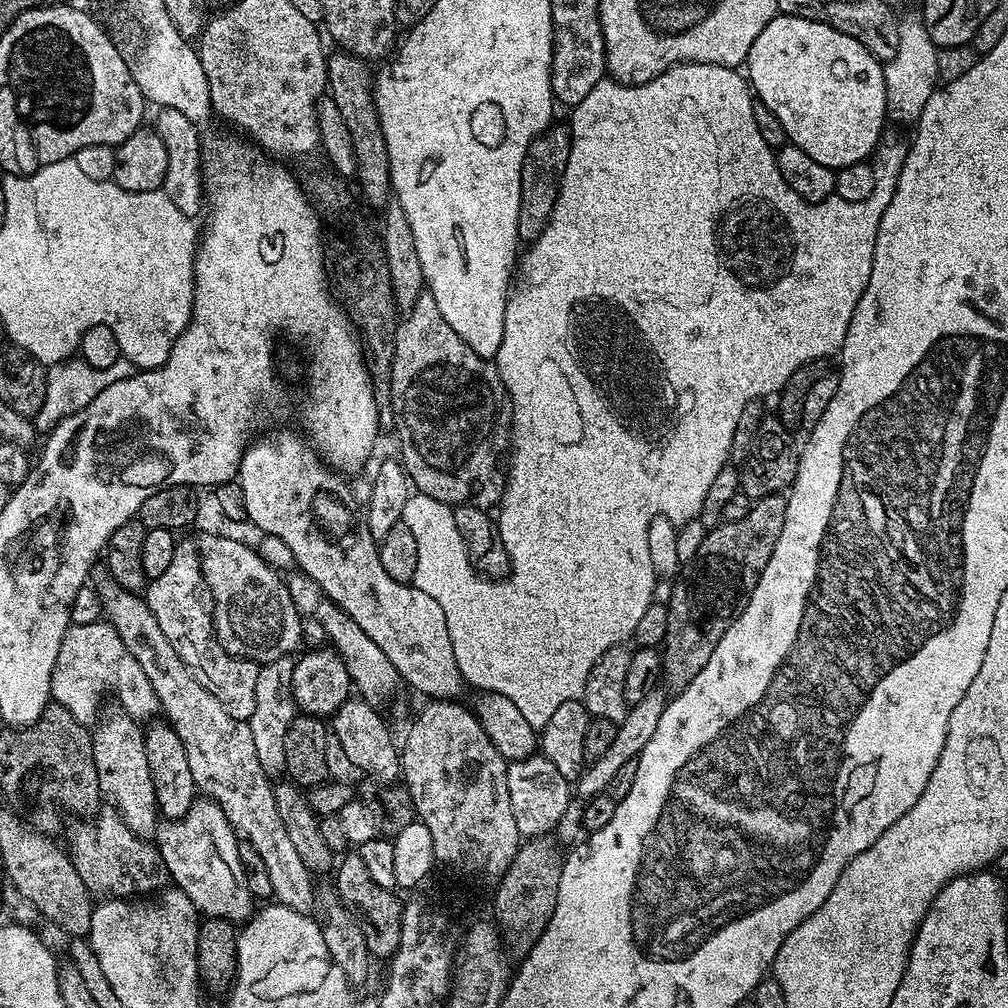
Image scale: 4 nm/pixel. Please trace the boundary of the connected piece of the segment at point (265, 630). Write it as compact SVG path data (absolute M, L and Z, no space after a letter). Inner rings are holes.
M228 536L199 537L200 565L212 593L212 619L218 642L232 656L267 662L295 653L304 628L290 598L285 577L279 576L255 547Z

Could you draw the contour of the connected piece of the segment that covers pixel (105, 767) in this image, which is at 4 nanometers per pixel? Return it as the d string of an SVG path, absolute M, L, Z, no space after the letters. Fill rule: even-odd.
M115 710L101 719L92 732L94 766L98 770L101 793L113 800L115 811L130 826L136 836L152 838L157 835L158 807L156 791L150 776L150 762L146 762L145 729L123 710Z

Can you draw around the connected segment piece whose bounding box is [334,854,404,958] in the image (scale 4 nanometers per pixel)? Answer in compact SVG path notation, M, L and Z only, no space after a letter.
M352 854L335 869L336 889L335 895L341 904L347 906L354 913L356 921L362 926L362 934L366 938L366 946L373 957L391 957L395 952L400 935L402 934L402 900L391 888L383 888L370 876L370 870L366 870L366 862L362 862L359 854Z

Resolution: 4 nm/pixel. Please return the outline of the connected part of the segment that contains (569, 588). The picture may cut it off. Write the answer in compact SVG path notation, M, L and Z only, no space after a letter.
M677 64L676 67L667 68L665 72L658 74L654 79L648 80L644 84L621 84L618 80L605 78L598 82L598 86L594 86L594 90L590 90L590 94L586 94L586 98L582 98L582 102L574 105L571 112L572 145L570 146L570 158L566 162L564 177L560 179L560 193L552 207L548 225L540 231L540 235L535 240L527 245L528 253L525 256L523 253L522 259L519 261L518 279L515 281L514 291L509 295L508 305L504 311L502 346L498 346L498 350L494 354L496 369L502 378L502 382L508 387L508 394L512 398L512 407L514 408L514 486L507 494L504 539L502 539L502 542L505 543L510 571L503 578L489 578L472 568L471 562L467 558L467 551L464 549L463 538L459 536L458 527L455 525L453 505L447 500L430 498L424 492L409 495L404 507L402 521L402 524L413 532L414 539L418 544L417 570L414 583L417 588L426 590L426 594L430 594L430 598L434 598L438 602L438 606L444 608L446 630L450 630L450 646L454 646L454 662L460 673L463 674L465 681L476 682L482 686L481 688L487 688L491 692L500 692L506 698L510 698L510 702L514 702L514 706L518 706L522 710L526 722L530 722L530 726L537 730L544 729L550 714L554 714L554 710L558 710L558 706L562 706L562 702L583 697L588 675L592 673L597 658L606 649L611 648L613 644L631 637L635 633L642 614L646 614L646 610L654 603L652 591L656 588L658 575L651 564L650 545L647 541L647 527L650 526L651 519L660 513L670 518L676 518L677 515L688 516L691 512L700 512L703 510L704 503L707 502L712 488L717 487L718 481L712 477L712 462L710 462L712 460L712 448L728 446L728 420L736 420L736 404L745 404L749 401L749 397L728 378L728 354L724 354L724 352L728 352L728 342L732 342L732 344L736 342L736 312L738 310L742 312L750 304L758 306L758 302L762 304L762 300L764 302L770 302L770 300L772 302L786 302L786 298L794 298L792 302L796 302L796 304L806 302L804 308L810 308L810 304L814 304L814 310L822 310L822 316L824 316L824 328L820 330L824 334L822 355L825 358L835 357L839 353L837 345L846 338L848 327L854 318L858 298L862 298L862 294L866 290L866 282L870 282L872 259L876 253L878 226L882 222L882 214L886 210L886 206L890 206L890 198L896 189L896 179L908 153L908 144L900 140L892 140L889 144L884 142L877 147L874 153L874 160L878 165L876 168L876 185L874 186L874 194L870 194L870 198L866 198L866 202L846 202L841 196L833 194L820 204L809 204L798 194L794 194L794 190L790 190L786 178L782 178L782 174L776 165L776 152L762 139L762 134L758 134L758 122L754 122L754 93L747 79L737 69L718 66L717 64Z

